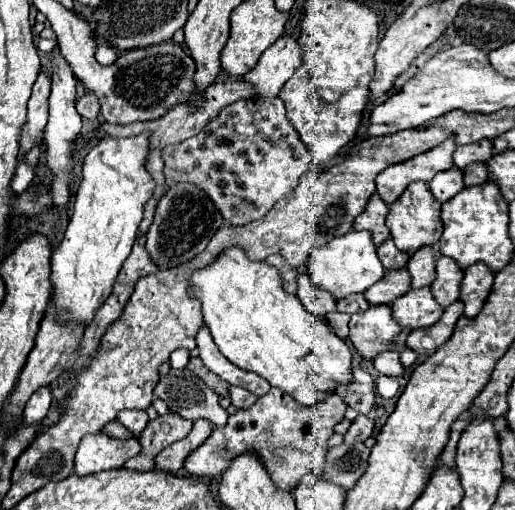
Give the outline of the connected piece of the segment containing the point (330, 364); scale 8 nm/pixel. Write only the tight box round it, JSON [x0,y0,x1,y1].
[190,248,352,406]

